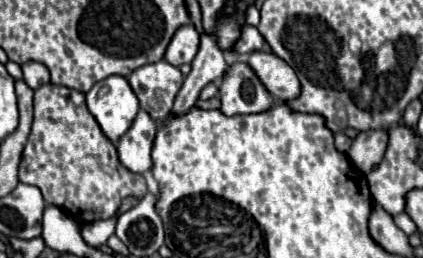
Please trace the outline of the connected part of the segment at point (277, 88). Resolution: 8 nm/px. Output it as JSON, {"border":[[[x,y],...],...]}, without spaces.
{"border":[[[254,51],[250,53],[248,63],[256,71],[275,103],[292,101],[300,95],[300,81],[296,77],[296,71],[278,55]]]}

